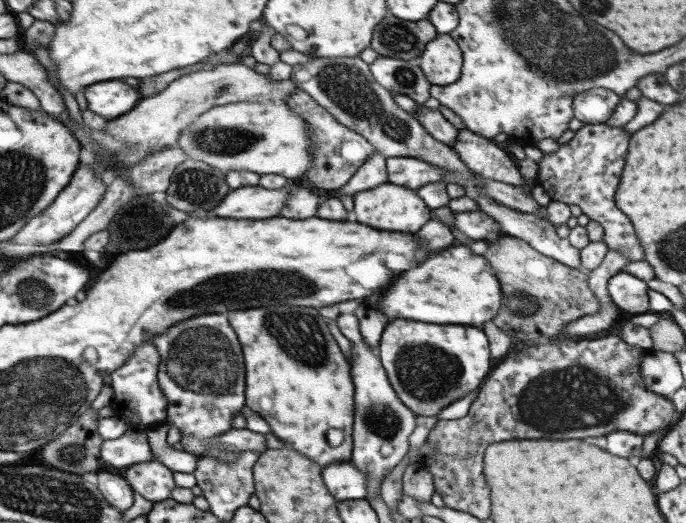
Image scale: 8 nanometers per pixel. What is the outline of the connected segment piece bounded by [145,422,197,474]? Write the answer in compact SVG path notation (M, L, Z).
M162 422L145 432L153 459L163 464L171 472L192 473L195 469L197 458L194 454L189 454L174 446L169 447L165 442L167 429L168 424Z

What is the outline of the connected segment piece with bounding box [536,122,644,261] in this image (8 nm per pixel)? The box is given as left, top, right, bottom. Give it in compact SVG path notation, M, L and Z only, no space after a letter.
M604 122L599 124L583 123L582 127L574 132L573 138L569 142L566 142L565 144L558 145L558 148L556 149L555 152L550 152L549 154L545 154L544 150L542 150L543 157L541 157L541 160L537 162L538 171L536 173L536 184L538 184L541 188L543 188L546 194L549 195L553 201L563 202L563 204L568 204L568 205L576 204L577 206L579 206L579 208L582 210L582 213L585 214L587 218L589 218L589 221L595 221L601 225L601 228L603 229L602 242L605 243L607 249L617 250L617 252L623 253L625 255L625 258L628 258L630 261L636 261L636 260L644 259L643 249L641 249L641 246L639 245L639 241L637 241L634 228L633 226L631 226L629 220L627 220L627 216L623 216L623 214L619 212L619 209L616 207L616 204L614 203L614 192L617 183L619 182L619 174L621 174L621 168L623 168L623 156L625 156L625 148L627 148L627 134L625 134L625 132L621 130L621 127L607 126Z

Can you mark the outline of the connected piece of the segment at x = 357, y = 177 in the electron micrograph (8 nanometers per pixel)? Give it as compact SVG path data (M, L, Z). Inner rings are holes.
M377 152L369 155L353 173L349 182L345 184L345 188L343 190L335 190L337 196L341 196L341 194L349 194L351 196L353 192L359 192L359 190L365 190L365 188L373 188L377 184L380 185L387 182L384 159L385 157Z

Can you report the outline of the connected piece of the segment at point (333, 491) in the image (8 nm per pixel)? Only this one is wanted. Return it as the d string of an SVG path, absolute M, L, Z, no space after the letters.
M333 462L321 471L321 480L336 502L365 497L365 476L350 462Z

